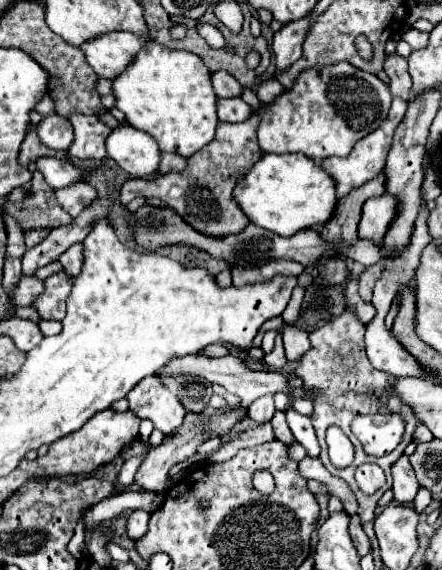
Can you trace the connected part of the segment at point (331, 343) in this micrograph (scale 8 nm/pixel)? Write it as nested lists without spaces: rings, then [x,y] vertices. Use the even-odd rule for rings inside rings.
[[[344,309],[342,315],[334,317],[332,321],[328,321],[326,325],[322,325],[320,329],[316,329],[316,331],[310,333],[310,345],[312,347],[302,355],[302,359],[300,359],[298,367],[296,367],[296,377],[300,377],[304,381],[304,389],[310,393],[308,399],[314,405],[314,413],[312,413],[310,419],[312,419],[314,431],[318,435],[318,441],[320,441],[320,447],[322,447],[322,455],[320,455],[322,465],[330,471],[330,475],[340,477],[340,479],[344,479],[348,483],[358,501],[358,517],[360,517],[362,525],[375,518],[378,499],[382,497],[384,491],[388,491],[392,487],[393,478],[390,477],[390,467],[400,459],[400,455],[404,453],[406,445],[412,441],[414,429],[420,425],[420,421],[416,421],[416,417],[414,417],[414,411],[392,391],[396,379],[388,377],[388,373],[384,373],[384,371],[374,369],[372,363],[368,361],[366,351],[364,351],[364,331],[366,331],[366,325],[354,315],[354,311]],[[386,411],[388,413],[402,413],[402,415],[410,413],[412,419],[406,419],[404,441],[390,453],[390,457],[376,459],[376,463],[386,473],[386,485],[378,493],[368,496],[363,494],[359,489],[354,479],[355,471],[350,470],[350,465],[344,467],[344,469],[338,469],[338,467],[334,467],[330,463],[330,459],[328,459],[328,447],[326,447],[326,441],[324,441],[324,433],[326,433],[326,429],[330,425],[336,425],[336,427],[340,427],[348,435],[355,447],[356,460],[354,460],[353,467],[356,468],[366,463],[369,455],[364,452],[360,442],[351,436],[350,423],[352,423],[352,417],[356,417],[356,415],[368,415],[368,413],[386,413]]]

